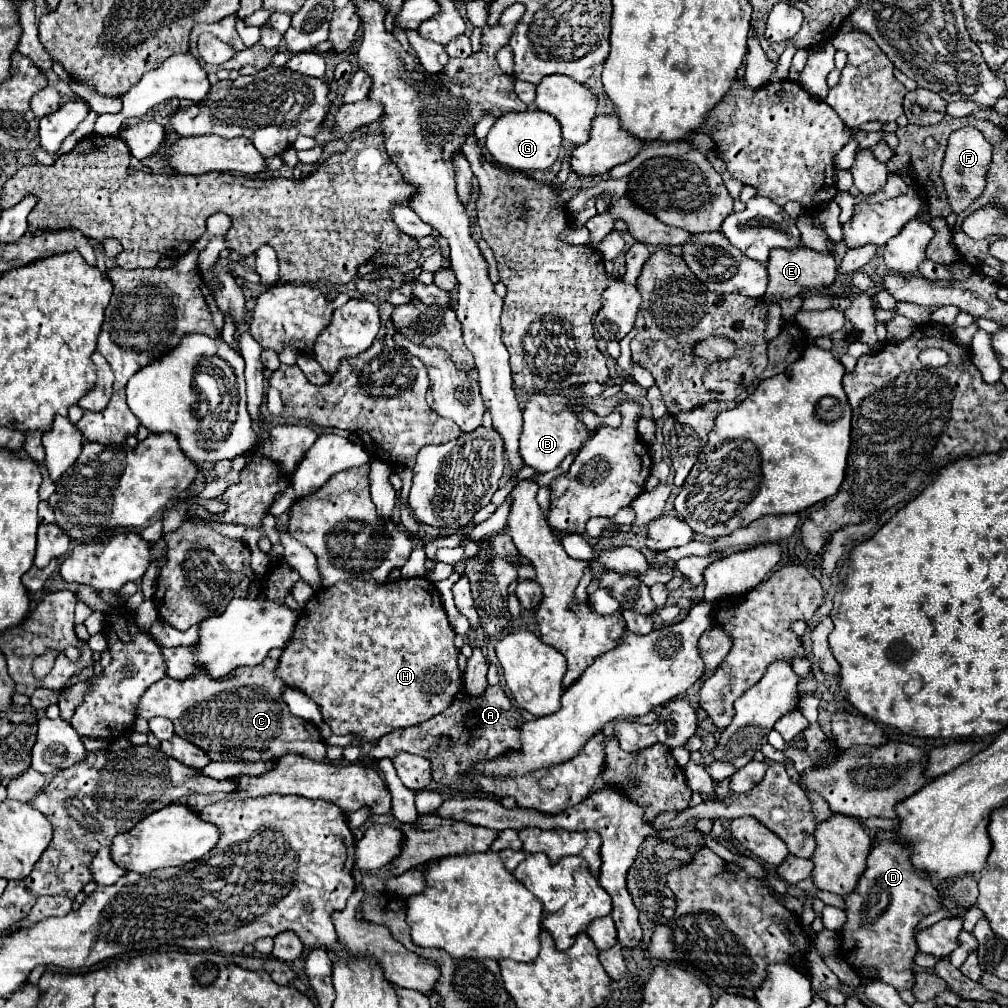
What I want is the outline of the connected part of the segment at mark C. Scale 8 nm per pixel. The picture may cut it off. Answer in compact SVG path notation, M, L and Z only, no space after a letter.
M267 657L254 667L238 667L219 681L207 679L203 673L185 681L166 675L143 693L135 715L147 721L157 715L171 719L177 735L211 755L237 757L249 763L269 759L277 761L283 755L295 753L313 761L325 761L325 743L321 733L313 723L289 715L287 705L281 699L285 683L275 671L277 661Z

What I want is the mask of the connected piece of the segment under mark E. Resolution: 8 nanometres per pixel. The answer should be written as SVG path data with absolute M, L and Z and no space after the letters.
M799 245L795 249L773 249L769 253L767 271L769 271L767 295L795 297L795 295L799 295L803 291L811 291L811 289L819 289L819 287L829 287L835 281L835 277L837 277L837 263L827 253L819 253L815 249Z

